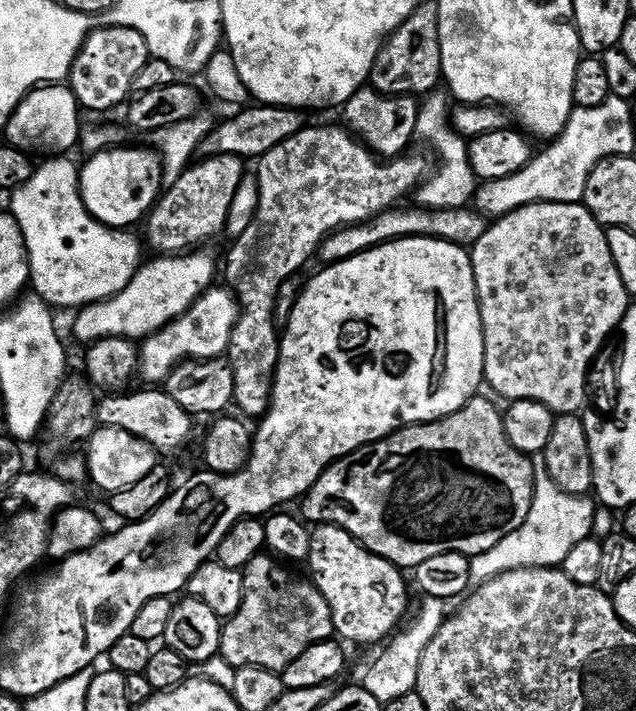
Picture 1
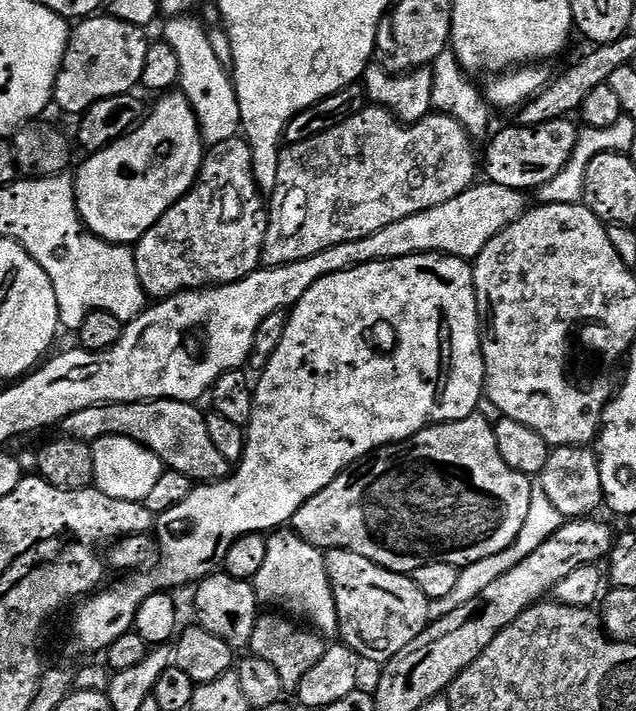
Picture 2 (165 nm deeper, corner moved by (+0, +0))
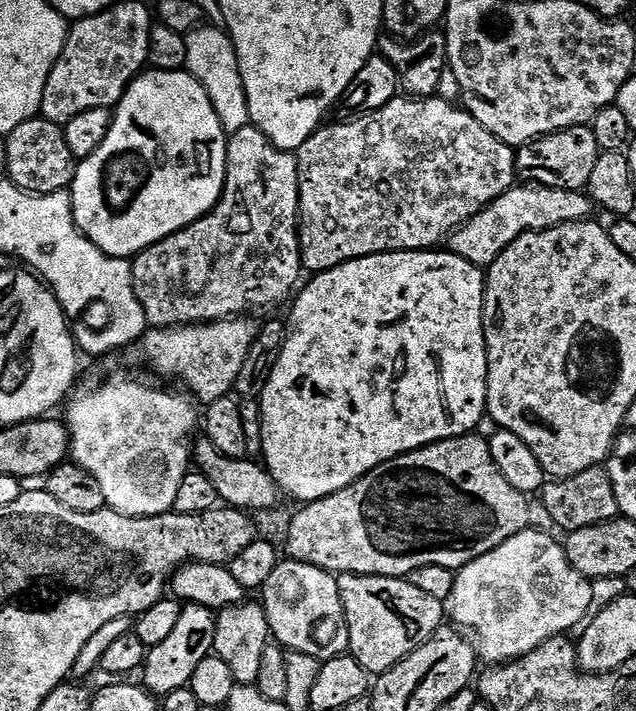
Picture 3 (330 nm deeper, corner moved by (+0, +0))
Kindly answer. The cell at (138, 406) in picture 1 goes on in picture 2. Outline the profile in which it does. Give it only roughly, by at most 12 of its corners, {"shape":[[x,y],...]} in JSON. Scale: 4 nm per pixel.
{"shape":[[181,400],[95,404],[60,421],[89,445],[125,436],[194,482],[230,461],[205,413]]}

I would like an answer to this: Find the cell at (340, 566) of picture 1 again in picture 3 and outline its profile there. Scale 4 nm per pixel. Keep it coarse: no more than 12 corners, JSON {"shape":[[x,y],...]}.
{"shape":[[342,572],[348,652],[390,671],[445,623],[411,579]]}

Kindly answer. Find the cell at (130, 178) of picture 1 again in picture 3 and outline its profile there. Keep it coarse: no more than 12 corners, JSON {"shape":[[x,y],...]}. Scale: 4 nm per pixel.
{"shape":[[145,71],[76,165],[72,213],[135,258],[220,201],[228,137]]}

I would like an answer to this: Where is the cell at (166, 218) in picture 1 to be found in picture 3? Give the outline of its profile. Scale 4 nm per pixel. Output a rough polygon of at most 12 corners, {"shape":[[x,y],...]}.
{"shape":[[229,135],[220,201],[132,260],[153,328],[301,283],[300,161]]}

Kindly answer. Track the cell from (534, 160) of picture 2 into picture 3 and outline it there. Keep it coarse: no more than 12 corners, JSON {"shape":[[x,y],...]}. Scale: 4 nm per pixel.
{"shape":[[591,127],[516,152],[519,179],[578,192],[600,153]]}

